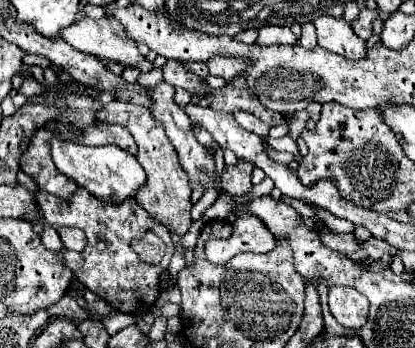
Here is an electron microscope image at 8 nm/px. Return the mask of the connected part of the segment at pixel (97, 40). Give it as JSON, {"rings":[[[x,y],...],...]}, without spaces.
{"rings":[[[105,16],[105,18],[99,18],[99,20],[91,20],[91,18],[81,18],[77,20],[77,24],[71,24],[69,28],[63,28],[61,30],[61,38],[71,44],[75,50],[79,52],[85,52],[85,54],[91,54],[91,56],[97,56],[97,58],[103,58],[103,60],[111,60],[111,62],[125,62],[125,64],[133,64],[137,66],[141,72],[149,72],[153,68],[151,62],[145,60],[145,56],[137,54],[137,44],[133,38],[127,36],[123,24],[113,18],[113,16]]]}

